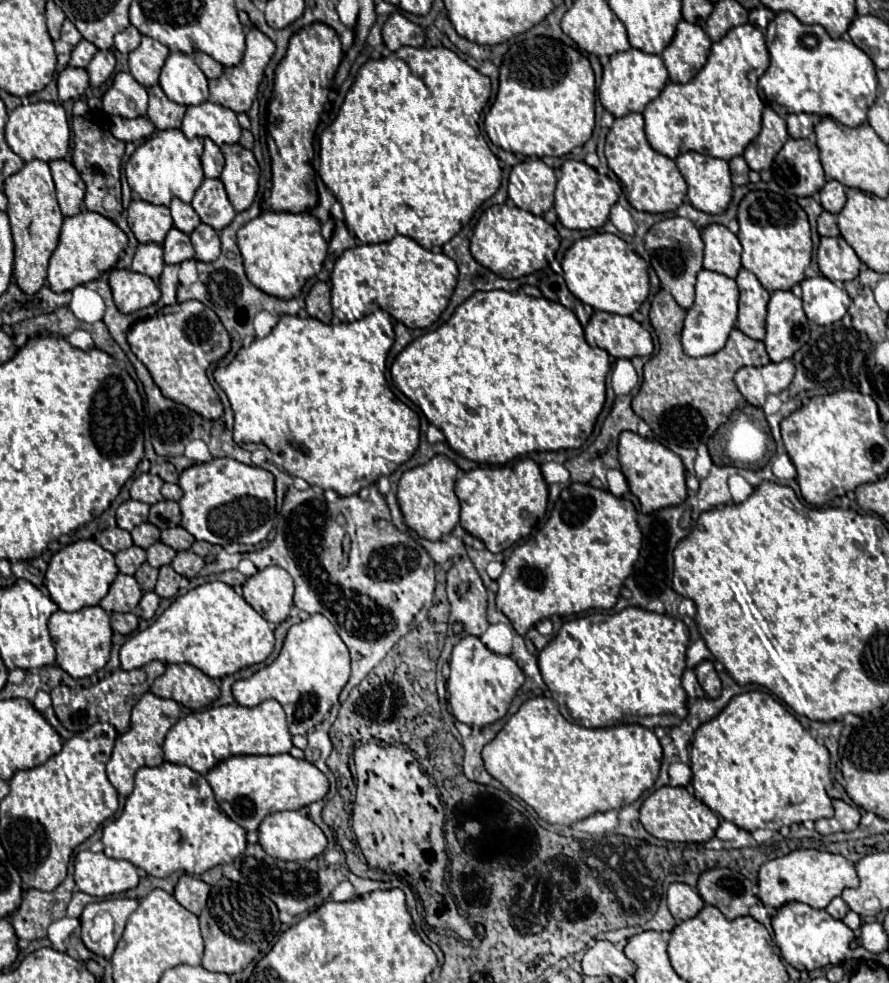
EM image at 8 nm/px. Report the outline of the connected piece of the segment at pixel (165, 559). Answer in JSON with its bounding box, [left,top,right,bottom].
[146,543,176,567]

